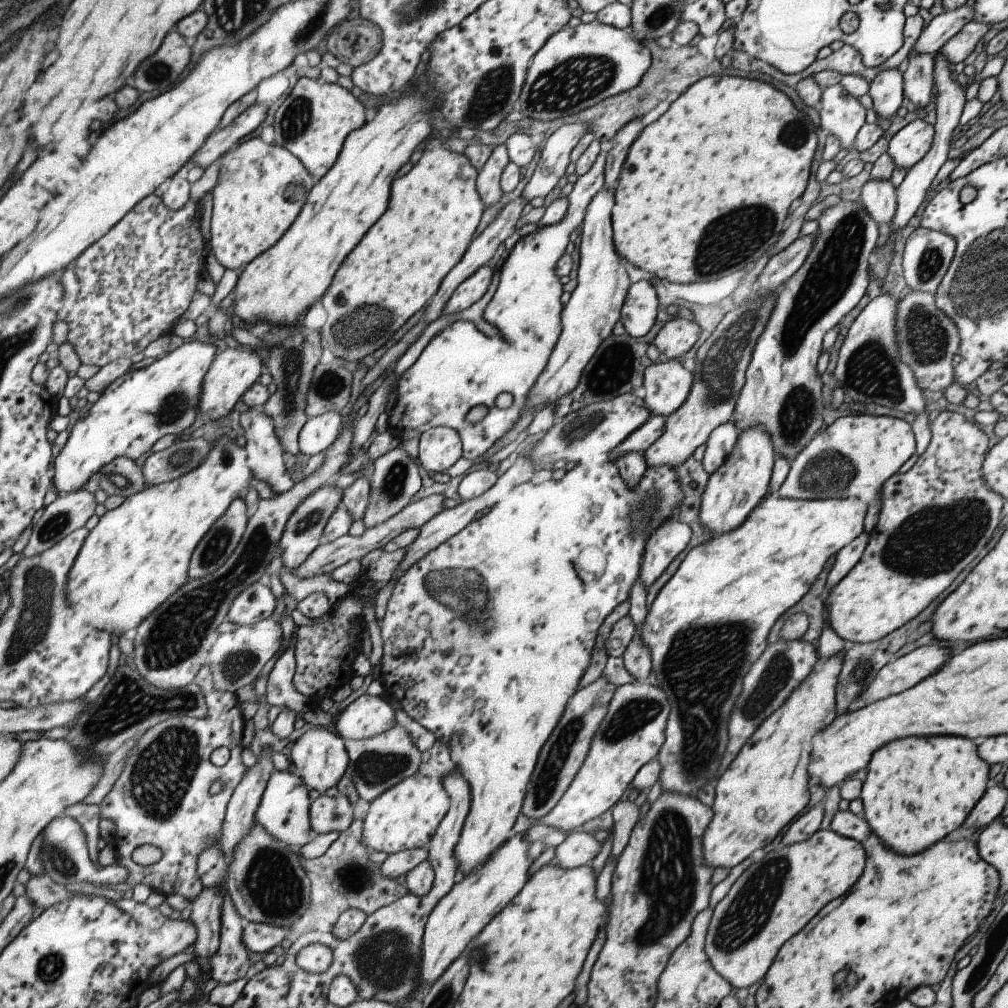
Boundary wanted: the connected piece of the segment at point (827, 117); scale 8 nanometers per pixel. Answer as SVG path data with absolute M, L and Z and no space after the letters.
M838 82L821 91L817 110L819 128L835 136L839 140L840 148L849 150L865 118L866 110L858 98L847 94Z

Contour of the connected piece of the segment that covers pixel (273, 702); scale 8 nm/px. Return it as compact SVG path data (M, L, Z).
M295 632L289 638L289 646L279 655L268 673L264 698L268 706L284 706L295 713L303 713L312 706L308 698L299 694L292 684L294 673L293 646L295 646Z

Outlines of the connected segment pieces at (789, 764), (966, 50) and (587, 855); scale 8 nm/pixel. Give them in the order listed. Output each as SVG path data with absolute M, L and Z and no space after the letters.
M843 651L823 660L817 658L813 670L789 694L789 698L765 718L757 732L732 758L716 779L711 806L713 818L703 832L703 860L711 868L731 868L749 854L767 846L809 800L807 772L809 740L815 730L829 726L836 717L835 685L843 664Z
M969 21L962 26L941 48L939 54L949 62L949 65L957 64L965 60L973 47L987 32L991 24L983 24L983 22Z
M583 831L572 832L556 846L551 863L563 870L587 865L599 853L599 850L601 850L601 844L597 842L597 838L593 838L593 834Z

